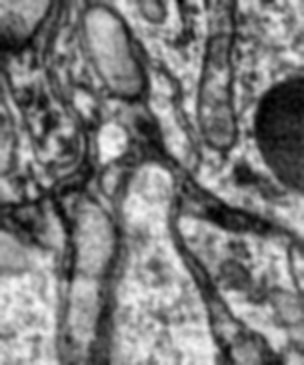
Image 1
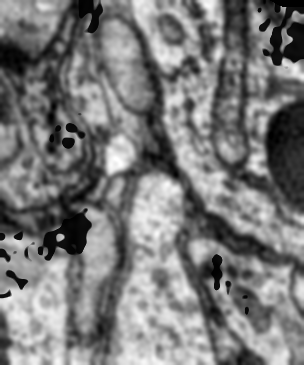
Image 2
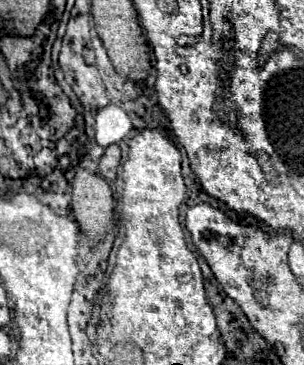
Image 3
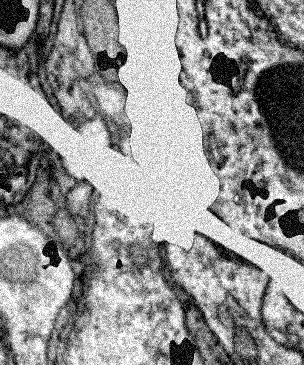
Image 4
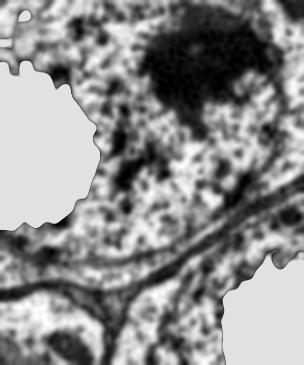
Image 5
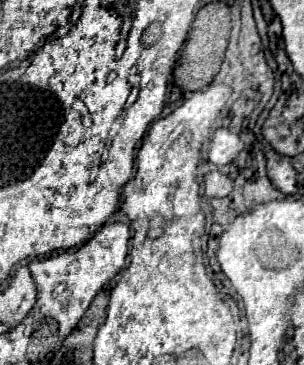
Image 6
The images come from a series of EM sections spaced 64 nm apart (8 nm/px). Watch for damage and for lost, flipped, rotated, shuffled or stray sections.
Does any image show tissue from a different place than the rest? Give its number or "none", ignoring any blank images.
5

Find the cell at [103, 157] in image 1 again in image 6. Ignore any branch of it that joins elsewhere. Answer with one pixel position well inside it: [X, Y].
[226, 146]

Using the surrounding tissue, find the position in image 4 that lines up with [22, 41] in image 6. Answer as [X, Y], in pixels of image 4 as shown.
[291, 25]

